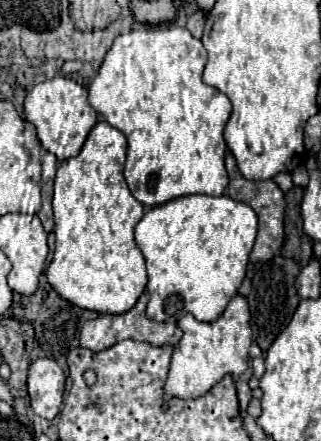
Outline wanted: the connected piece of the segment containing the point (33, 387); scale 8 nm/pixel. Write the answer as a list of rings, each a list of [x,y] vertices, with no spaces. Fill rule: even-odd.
[[[36,359],[28,369],[28,395],[36,415],[52,421],[64,399],[66,375],[52,359]]]

